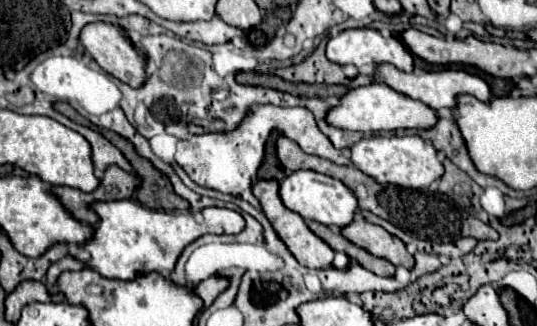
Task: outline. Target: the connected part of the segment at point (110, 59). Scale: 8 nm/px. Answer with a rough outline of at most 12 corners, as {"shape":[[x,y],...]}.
{"shape":[[103,21],[79,41],[103,71],[143,85],[145,63],[119,27]]}

